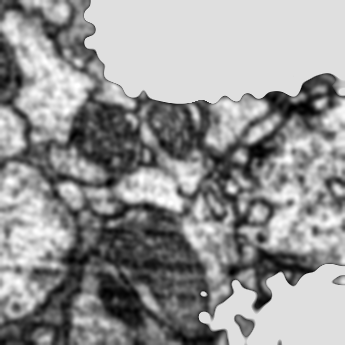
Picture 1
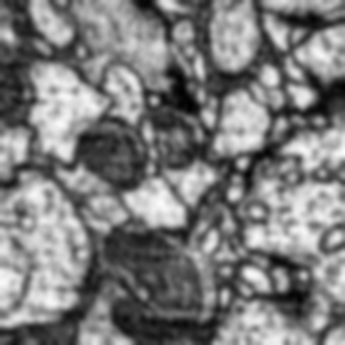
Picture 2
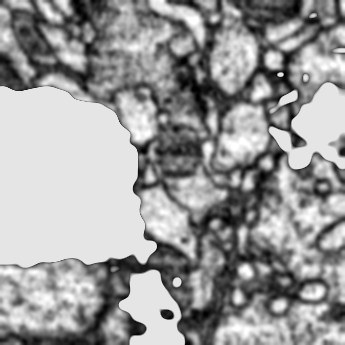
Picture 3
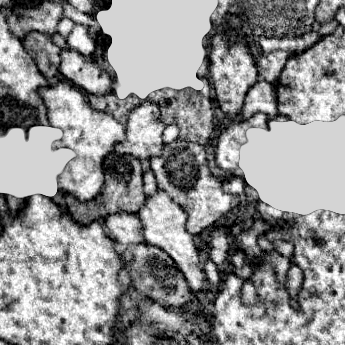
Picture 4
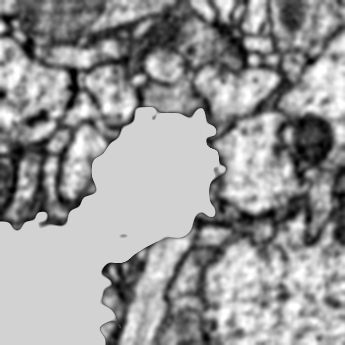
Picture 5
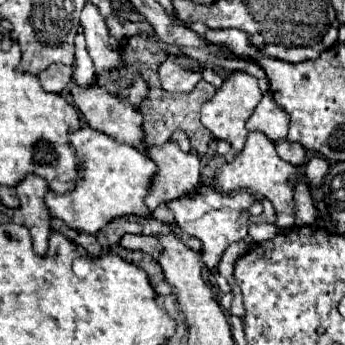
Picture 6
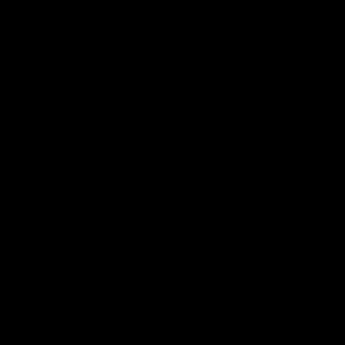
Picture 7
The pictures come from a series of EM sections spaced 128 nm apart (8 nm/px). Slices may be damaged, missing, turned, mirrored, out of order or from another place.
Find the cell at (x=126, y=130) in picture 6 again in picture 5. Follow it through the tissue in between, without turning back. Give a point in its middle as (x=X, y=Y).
(x=228, y=96)

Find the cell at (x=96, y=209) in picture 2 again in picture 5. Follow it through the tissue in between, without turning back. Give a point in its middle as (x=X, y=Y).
(x=212, y=236)

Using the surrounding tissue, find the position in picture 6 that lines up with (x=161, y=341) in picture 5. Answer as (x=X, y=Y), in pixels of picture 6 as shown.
(x=183, y=341)

